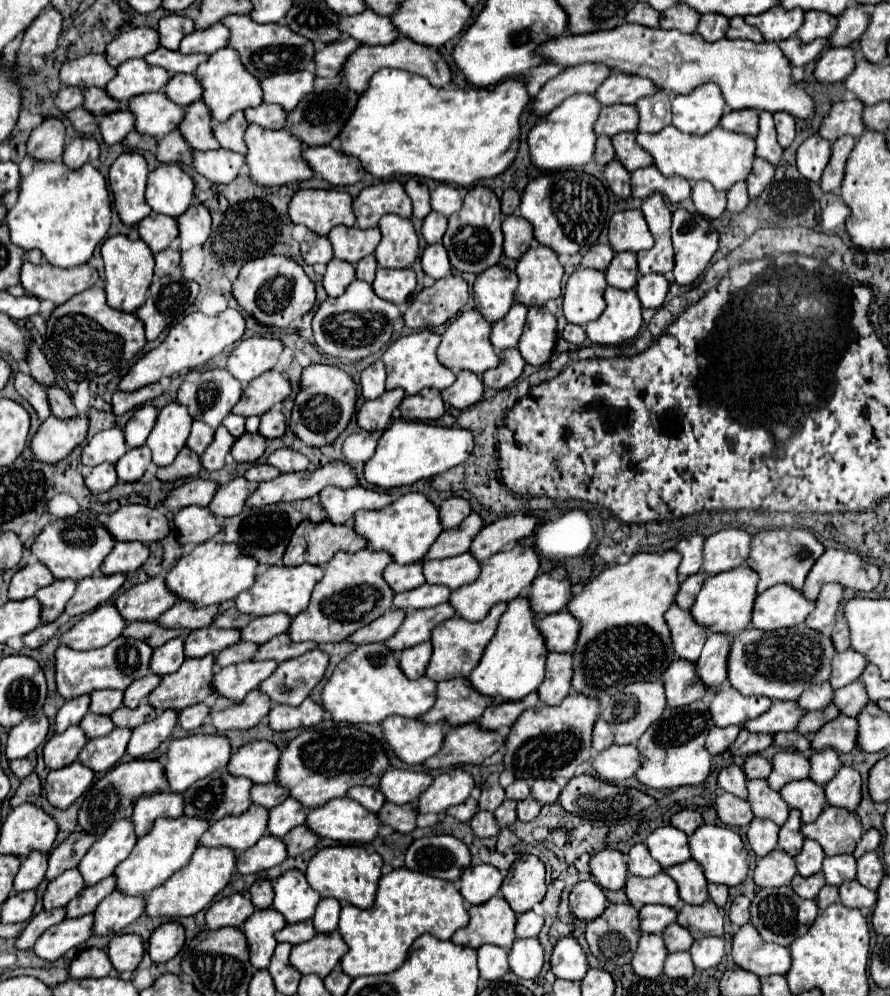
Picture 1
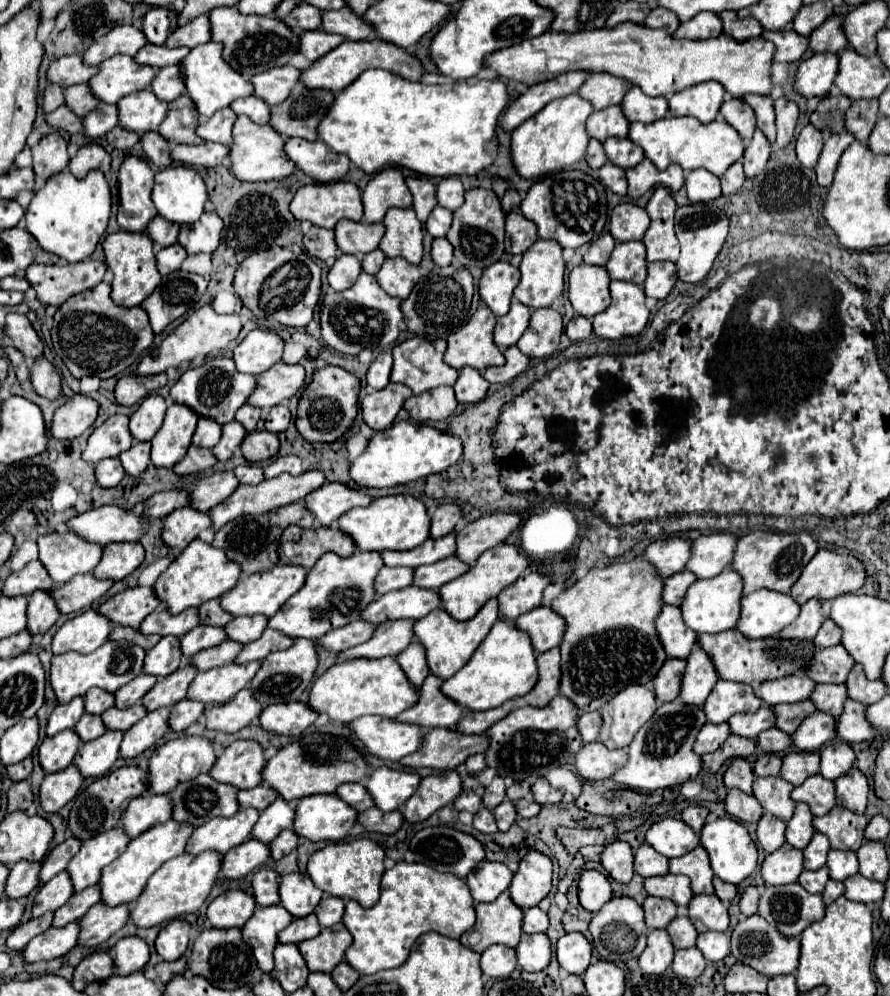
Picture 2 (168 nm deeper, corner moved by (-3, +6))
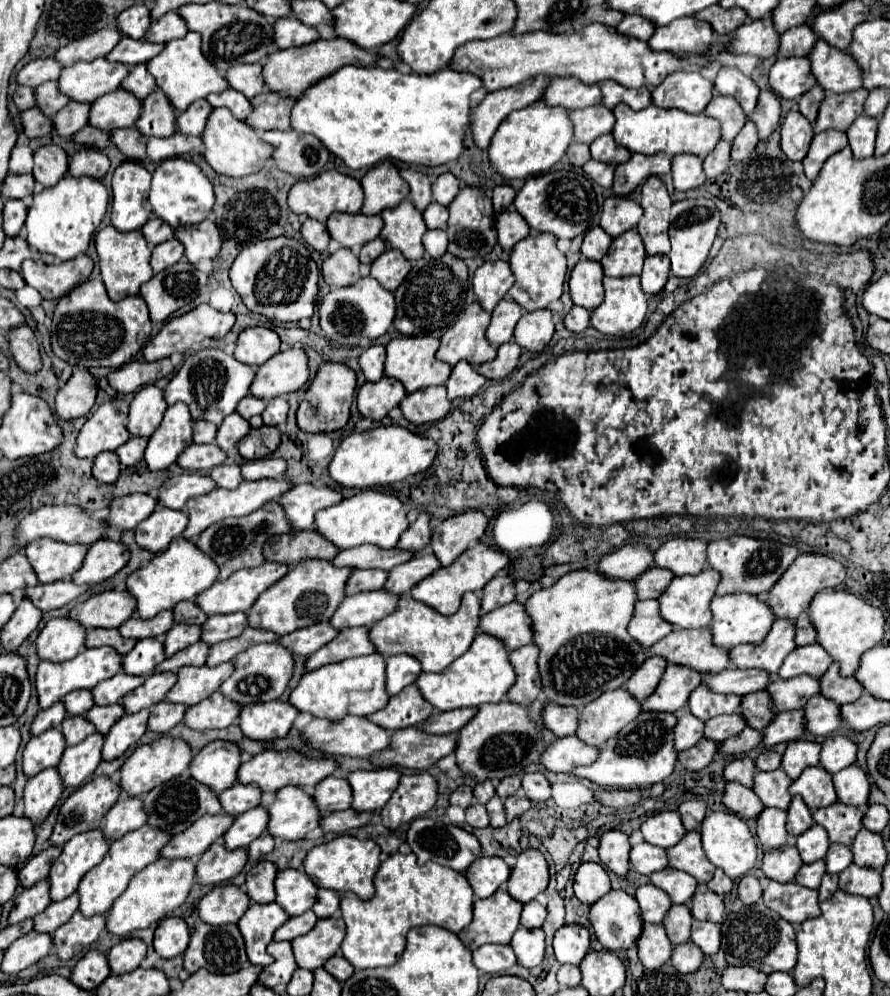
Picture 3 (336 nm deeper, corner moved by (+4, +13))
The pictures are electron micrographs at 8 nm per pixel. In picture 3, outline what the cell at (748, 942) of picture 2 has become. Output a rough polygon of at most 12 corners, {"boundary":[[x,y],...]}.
{"boundary":[[763,901],[721,927],[729,965],[763,973],[797,963],[795,927]]}

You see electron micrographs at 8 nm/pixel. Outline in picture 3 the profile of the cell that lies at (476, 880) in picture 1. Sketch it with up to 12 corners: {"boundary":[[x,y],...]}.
{"boundary":[[501,857],[465,871],[475,897],[491,897],[511,875]]}

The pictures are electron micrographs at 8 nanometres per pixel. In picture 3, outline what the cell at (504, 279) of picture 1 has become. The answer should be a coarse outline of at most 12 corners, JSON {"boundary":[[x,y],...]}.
{"boundary":[[485,261],[473,277],[481,307],[491,313],[515,283],[505,261]]}

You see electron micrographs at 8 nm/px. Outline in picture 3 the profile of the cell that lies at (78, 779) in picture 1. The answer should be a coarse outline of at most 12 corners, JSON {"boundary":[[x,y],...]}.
{"boundary":[[57,769],[25,785],[23,815],[35,825],[47,819],[63,795]]}

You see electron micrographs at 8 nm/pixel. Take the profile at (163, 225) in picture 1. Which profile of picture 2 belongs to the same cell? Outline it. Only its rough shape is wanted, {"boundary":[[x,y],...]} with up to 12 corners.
{"boundary":[[154,216],[148,228],[160,248],[176,242],[180,226]]}

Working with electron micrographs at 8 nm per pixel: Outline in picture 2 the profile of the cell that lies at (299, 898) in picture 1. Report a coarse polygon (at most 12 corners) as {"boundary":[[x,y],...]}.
{"boundary":[[300,872],[282,876],[280,900],[294,916],[314,912],[322,890]]}

